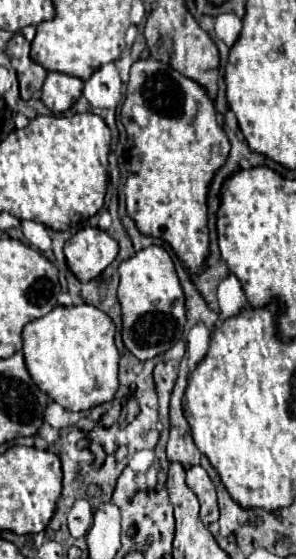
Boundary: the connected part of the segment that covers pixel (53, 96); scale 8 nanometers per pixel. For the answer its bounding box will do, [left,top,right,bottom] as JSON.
[42,71,82,113]

